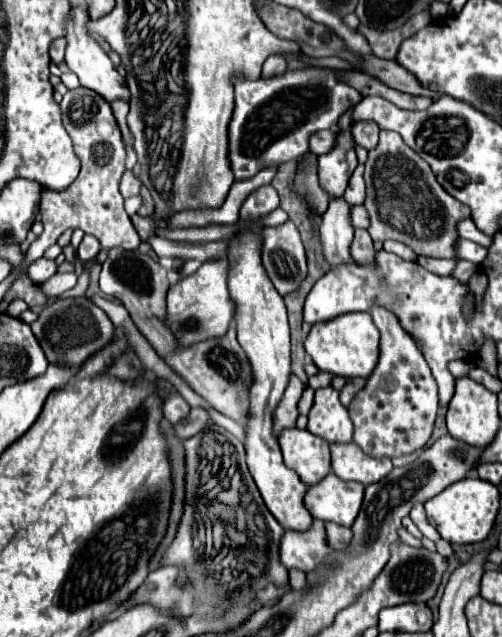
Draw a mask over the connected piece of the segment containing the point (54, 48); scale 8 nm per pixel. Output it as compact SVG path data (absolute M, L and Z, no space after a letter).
M56 39L50 45L50 59L58 65L60 61L64 61L64 49L66 49L66 39Z

